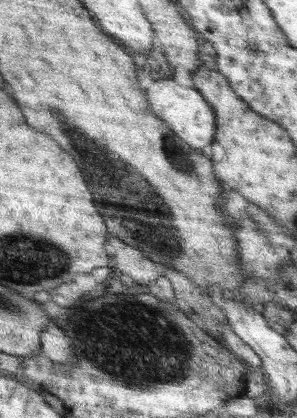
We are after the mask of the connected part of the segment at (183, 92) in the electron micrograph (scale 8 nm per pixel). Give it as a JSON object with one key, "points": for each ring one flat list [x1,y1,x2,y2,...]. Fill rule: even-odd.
{"points":[[173,78,162,79,160,82,154,82,148,88,146,98,154,114,158,114,158,118,162,118,168,124,170,130,173,130,175,135,182,139,183,144,199,150,212,144,216,130,215,112,195,88,181,86]]}

